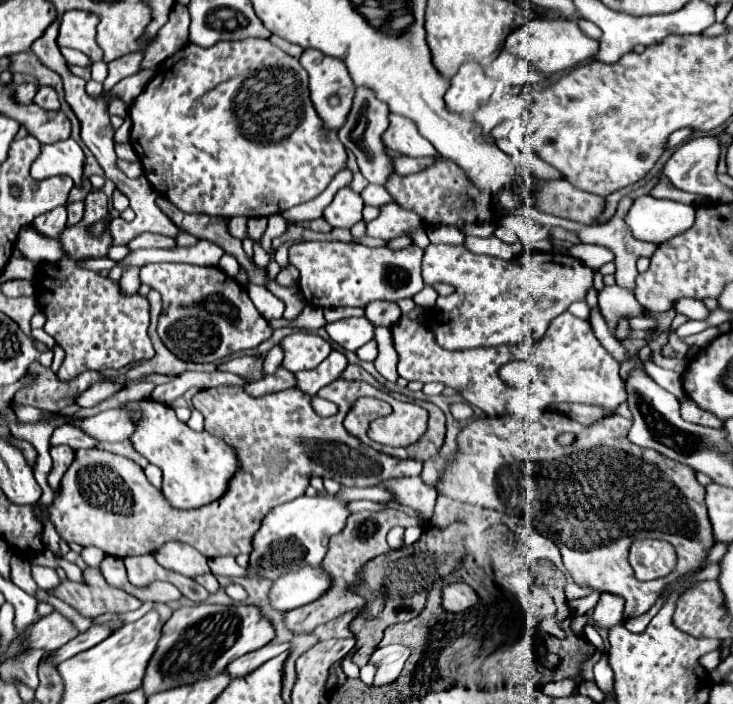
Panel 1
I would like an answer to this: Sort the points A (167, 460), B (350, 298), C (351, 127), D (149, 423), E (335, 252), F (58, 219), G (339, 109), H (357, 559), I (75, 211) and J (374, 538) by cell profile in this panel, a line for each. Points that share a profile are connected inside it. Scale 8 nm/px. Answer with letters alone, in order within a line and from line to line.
A D
B E
C
F
G
H J
I

